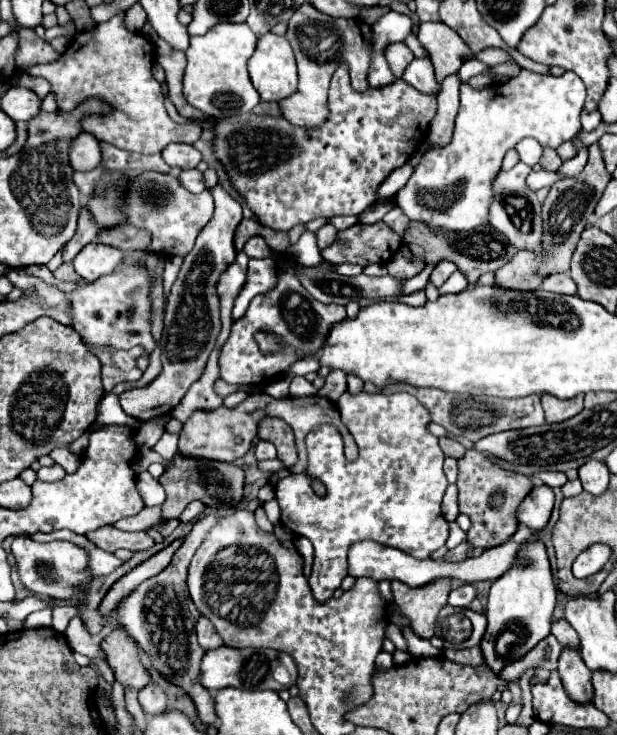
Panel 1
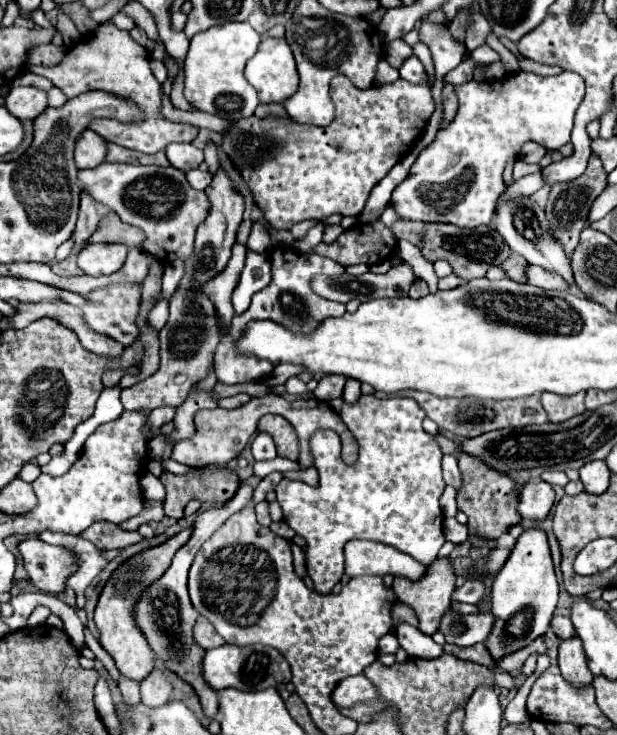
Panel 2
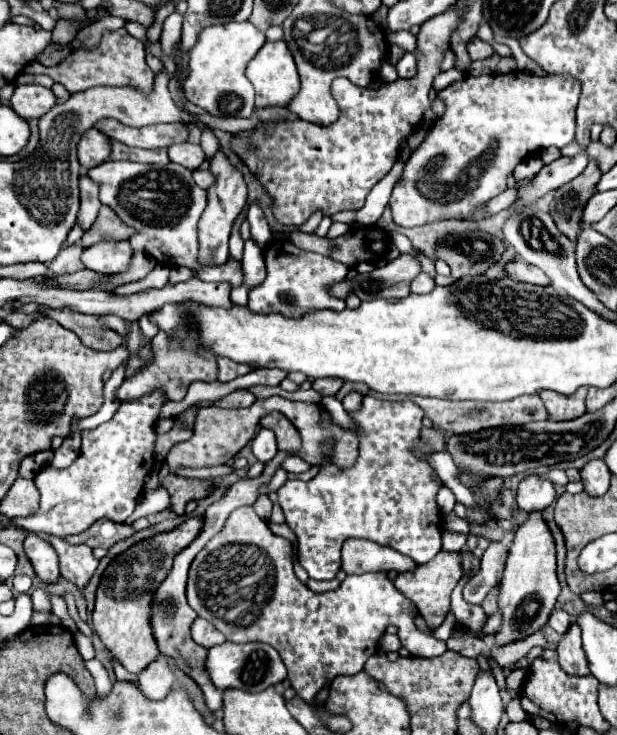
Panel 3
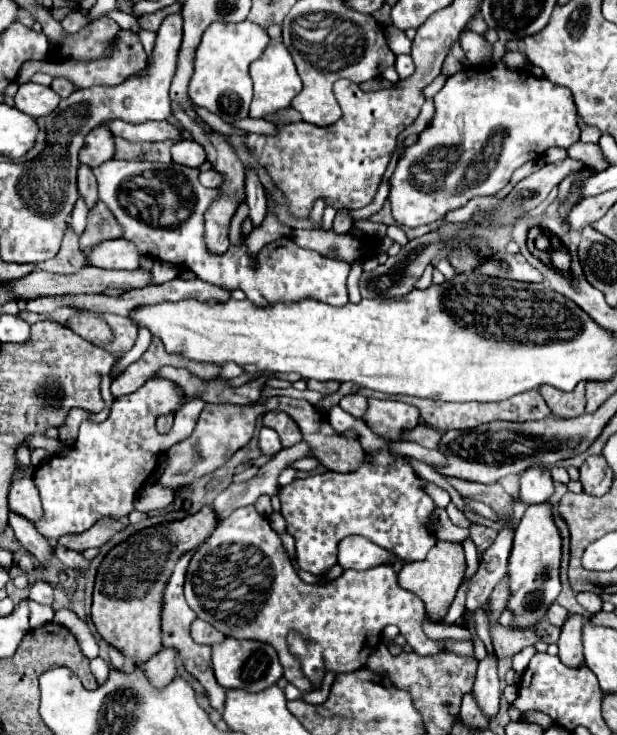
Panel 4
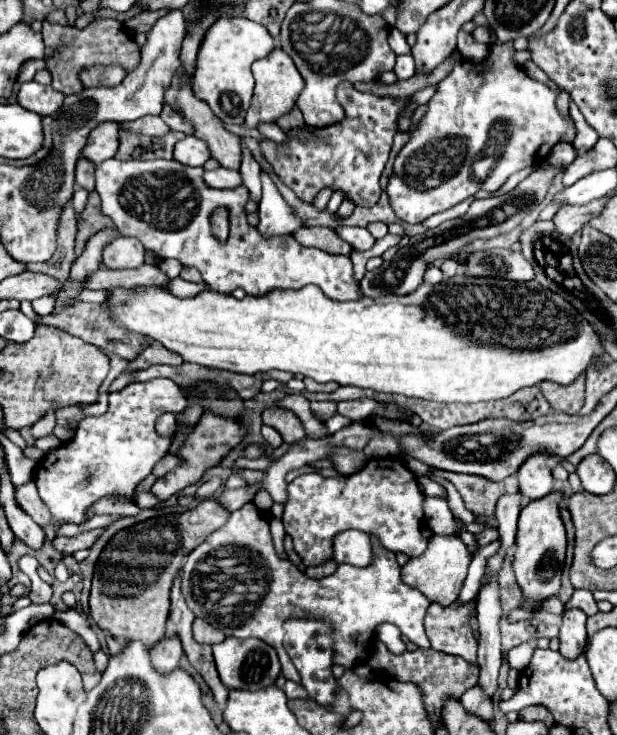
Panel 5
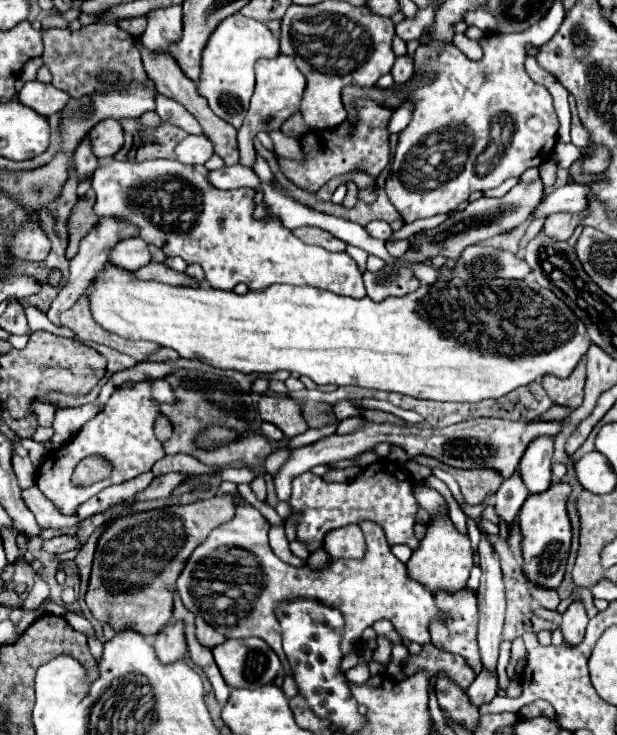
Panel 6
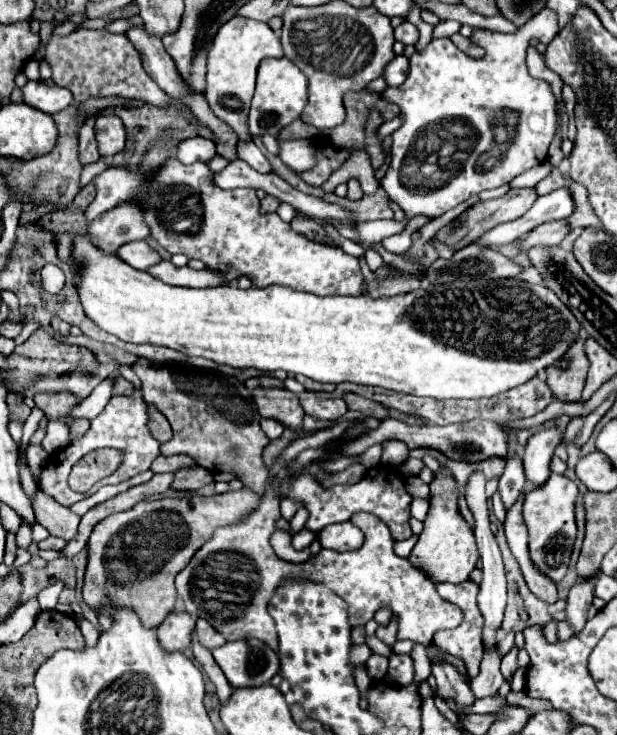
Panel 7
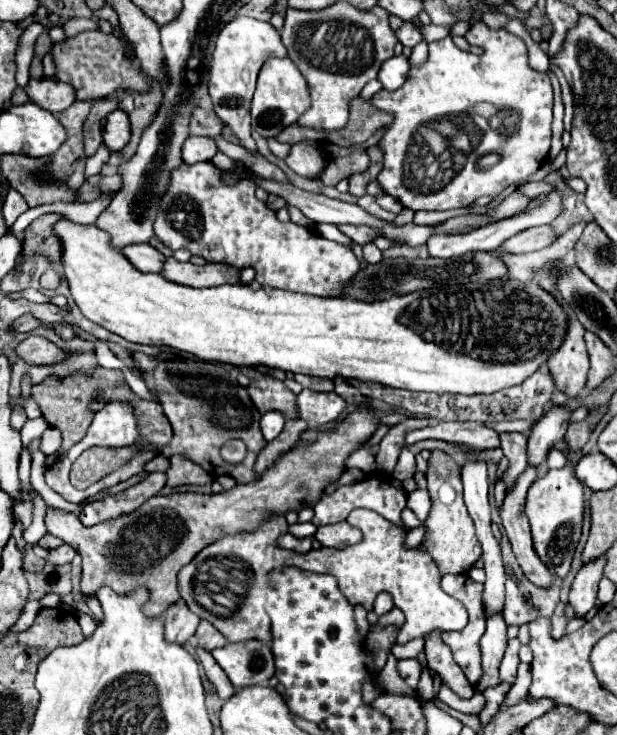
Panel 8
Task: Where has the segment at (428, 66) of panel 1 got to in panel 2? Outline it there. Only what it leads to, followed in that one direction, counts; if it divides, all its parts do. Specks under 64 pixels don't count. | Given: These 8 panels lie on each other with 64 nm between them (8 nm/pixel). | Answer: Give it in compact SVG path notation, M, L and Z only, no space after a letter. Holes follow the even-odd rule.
M416 56L406 58L406 62L400 66L400 76L408 82L424 82L426 80L426 70L422 62Z

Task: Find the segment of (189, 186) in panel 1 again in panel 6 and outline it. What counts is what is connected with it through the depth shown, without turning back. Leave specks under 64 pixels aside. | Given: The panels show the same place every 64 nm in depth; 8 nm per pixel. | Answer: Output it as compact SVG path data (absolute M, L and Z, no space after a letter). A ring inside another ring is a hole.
M240 162L234 164L234 166L224 166L220 170L210 172L208 180L210 180L212 186L216 186L220 190L232 190L232 188L260 190L262 188L262 182L254 174L254 170L244 166L244 164L240 164Z

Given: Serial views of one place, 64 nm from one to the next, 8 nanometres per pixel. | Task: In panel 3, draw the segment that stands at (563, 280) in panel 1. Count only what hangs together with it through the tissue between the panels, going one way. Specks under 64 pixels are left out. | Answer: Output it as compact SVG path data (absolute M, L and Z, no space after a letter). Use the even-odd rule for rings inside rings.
M522 258L508 260L508 262L504 264L504 270L506 270L506 276L516 278L516 280L520 280L520 282L530 282L530 284L538 284L538 286L548 286L548 284L550 284L550 282L548 282L548 276L546 276L540 268L524 262Z

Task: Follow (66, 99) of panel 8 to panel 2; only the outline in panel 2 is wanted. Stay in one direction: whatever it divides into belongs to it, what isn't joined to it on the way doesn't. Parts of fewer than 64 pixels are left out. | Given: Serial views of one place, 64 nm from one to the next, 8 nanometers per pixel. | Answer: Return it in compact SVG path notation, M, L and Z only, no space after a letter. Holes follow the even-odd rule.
M34 86L12 88L6 96L6 108L20 120L34 120L48 108L48 92Z

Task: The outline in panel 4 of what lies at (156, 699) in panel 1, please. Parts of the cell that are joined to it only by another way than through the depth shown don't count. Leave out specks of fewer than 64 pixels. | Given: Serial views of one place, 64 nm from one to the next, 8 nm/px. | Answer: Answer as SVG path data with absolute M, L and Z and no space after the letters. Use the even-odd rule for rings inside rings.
M162 648L160 652L156 652L146 664L144 664L144 670L146 670L146 676L150 678L150 682L156 686L156 688L162 688L166 686L168 682L172 682L172 678L176 676L176 650L172 648Z

